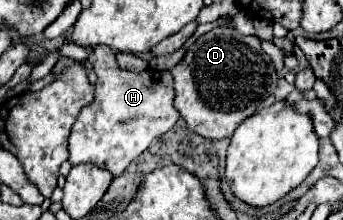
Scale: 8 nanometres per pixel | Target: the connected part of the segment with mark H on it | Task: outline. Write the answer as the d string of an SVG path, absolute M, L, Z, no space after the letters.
M95 46L89 56L97 74L95 100L81 110L71 136L69 136L69 162L73 166L91 162L109 170L113 176L121 176L123 170L149 148L149 144L175 126L179 114L173 106L175 90L171 72L145 70L145 74L133 74L121 70L113 50Z

